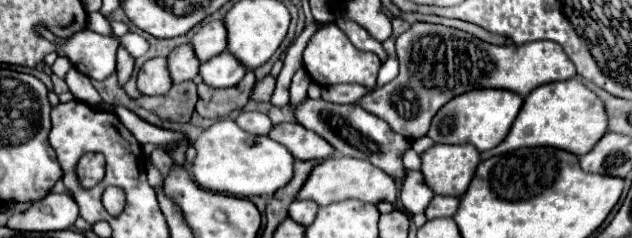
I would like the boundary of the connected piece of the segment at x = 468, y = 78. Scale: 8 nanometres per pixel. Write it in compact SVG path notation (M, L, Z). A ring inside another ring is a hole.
M416 22L396 38L400 74L386 86L368 92L360 106L386 120L394 132L416 140L426 136L434 114L452 98L480 90L500 88L528 96L534 88L576 76L572 60L556 42L528 42L522 46L494 46L464 30L442 24Z

